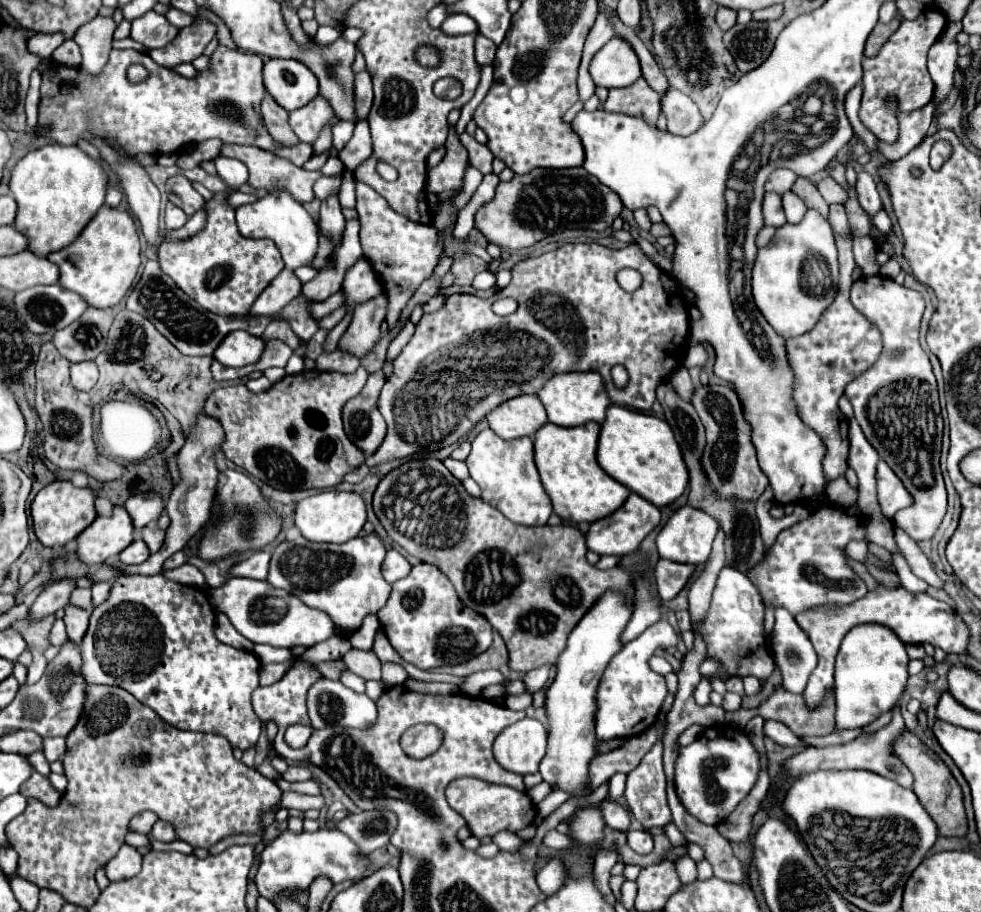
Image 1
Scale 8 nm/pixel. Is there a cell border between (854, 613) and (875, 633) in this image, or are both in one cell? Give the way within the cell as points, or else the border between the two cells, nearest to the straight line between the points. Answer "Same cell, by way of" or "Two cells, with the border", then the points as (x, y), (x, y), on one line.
Two cells, with the border (834, 691), (835, 660), (842, 639), (844, 639), (850, 629), (862, 623), (881, 623), (882, 625), (887, 625), (905, 644)

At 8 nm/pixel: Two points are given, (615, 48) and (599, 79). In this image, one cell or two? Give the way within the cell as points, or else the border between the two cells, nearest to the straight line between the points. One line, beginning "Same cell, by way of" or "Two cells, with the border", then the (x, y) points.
Same cell, by way of (603, 63)

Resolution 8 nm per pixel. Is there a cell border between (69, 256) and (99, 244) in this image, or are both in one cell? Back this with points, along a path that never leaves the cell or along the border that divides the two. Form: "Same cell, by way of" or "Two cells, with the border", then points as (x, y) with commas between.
Same cell, by way of (84, 250)

